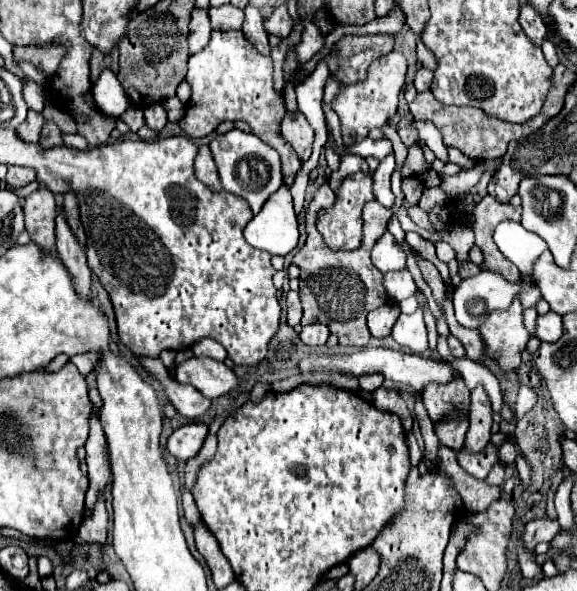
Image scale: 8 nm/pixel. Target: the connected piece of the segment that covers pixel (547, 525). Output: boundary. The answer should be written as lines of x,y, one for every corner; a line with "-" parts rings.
533,520
533,522
527,522
523,532
521,532
521,538
523,538
523,544
525,548
535,554
535,546
539,542
551,542
553,536
559,532
559,522
557,520

